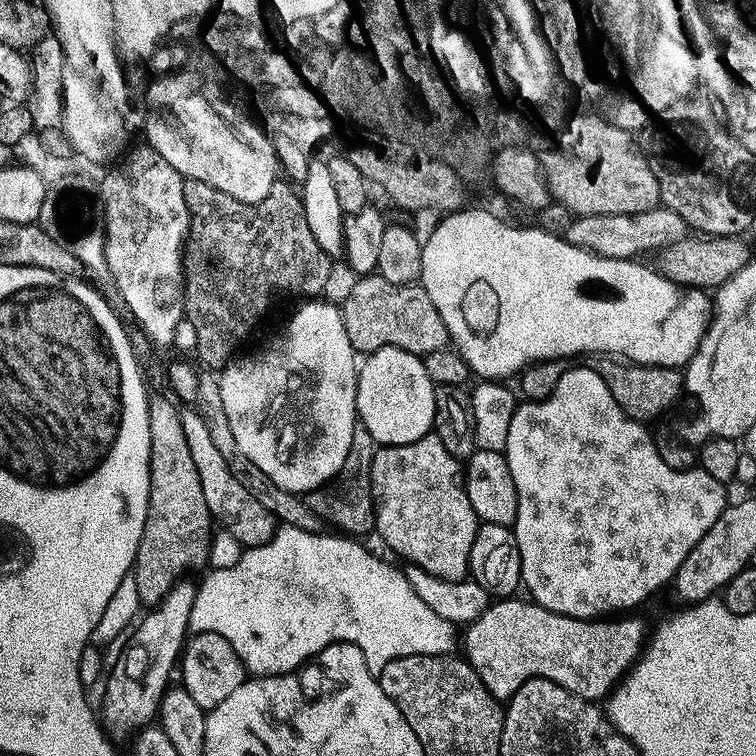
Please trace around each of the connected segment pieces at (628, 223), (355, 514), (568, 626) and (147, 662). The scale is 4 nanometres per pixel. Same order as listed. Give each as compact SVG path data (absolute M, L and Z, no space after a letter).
M663 206L645 214L585 216L574 222L566 233L568 243L607 260L632 260L646 252L660 252L688 240L692 234L684 218Z
M358 426L354 430L354 446L350 446L350 458L346 458L346 466L342 466L332 483L316 492L307 493L310 510L314 510L314 514L318 514L329 525L337 524L338 527L345 528L340 529L345 533L371 533L376 526L376 503L372 500L372 463L377 447L374 437L363 426Z
M500 598L492 602L484 614L474 623L467 625L462 636L462 648L465 648L466 659L472 669L482 678L482 682L490 690L490 694L501 702L511 700L514 694L526 682L531 680L549 680L562 690L570 690L583 700L604 702L615 692L621 680L635 668L640 661L650 636L647 628L640 620L632 618L616 618L609 622L607 619L575 620L554 614L531 599Z
M190 580L180 581L176 584L174 590L167 595L167 598L155 609L151 609L135 627L131 633L132 638L129 640L126 650L117 660L113 670L109 671L105 686L106 694L104 696L104 704L102 706L102 714L100 718L105 731L115 740L126 739L128 736L133 737L149 727L159 715L160 704L164 699L164 695L171 685L170 678L172 672L181 661L183 651L187 647L187 641L190 636L191 628L190 616L193 614L194 602L197 600L198 588Z

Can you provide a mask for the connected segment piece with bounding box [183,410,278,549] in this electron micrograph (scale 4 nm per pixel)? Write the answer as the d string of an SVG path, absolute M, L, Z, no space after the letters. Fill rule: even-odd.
M188 410L183 413L184 437L190 446L190 454L194 457L194 464L198 470L198 476L202 482L203 493L206 494L207 505L212 511L212 519L223 531L229 532L238 540L245 549L261 548L266 546L278 531L278 521L266 506L261 506L234 478L230 461L222 458L218 446L214 446L214 438L210 435L210 429L201 418L199 411Z

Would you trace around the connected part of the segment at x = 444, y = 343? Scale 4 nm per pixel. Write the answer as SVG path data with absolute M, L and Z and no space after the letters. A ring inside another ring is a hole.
M379 274L365 276L348 292L342 303L344 323L357 353L371 354L383 348L400 348L421 358L449 347L450 337L438 306L422 286L394 285Z

